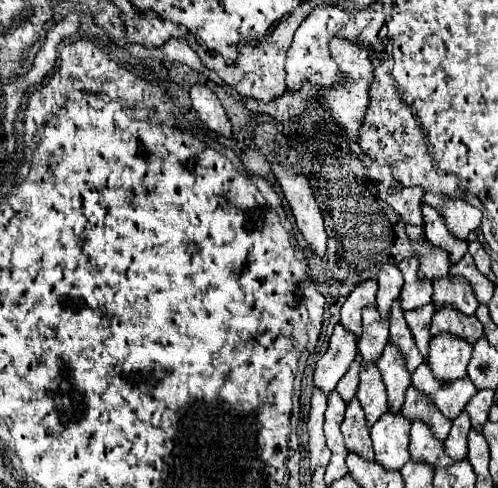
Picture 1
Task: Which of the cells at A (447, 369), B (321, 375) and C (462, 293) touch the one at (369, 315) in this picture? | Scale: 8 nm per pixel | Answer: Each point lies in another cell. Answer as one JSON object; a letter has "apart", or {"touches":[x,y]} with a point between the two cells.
{"A":"apart","B":{"touches":[356,345]},"C":"apart"}

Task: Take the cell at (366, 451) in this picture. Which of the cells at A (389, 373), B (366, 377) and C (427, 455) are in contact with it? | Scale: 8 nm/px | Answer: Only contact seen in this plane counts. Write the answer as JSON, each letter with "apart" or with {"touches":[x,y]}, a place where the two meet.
{"A":"apart","B":{"touches":[363,410]},"C":"apart"}

